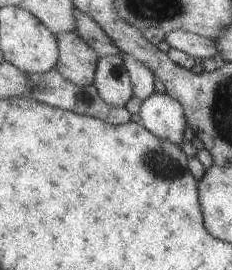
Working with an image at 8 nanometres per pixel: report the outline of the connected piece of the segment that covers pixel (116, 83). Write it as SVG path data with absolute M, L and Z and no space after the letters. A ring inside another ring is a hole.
M122 55L100 58L96 74L96 85L101 98L111 106L124 107L133 96L134 84Z

